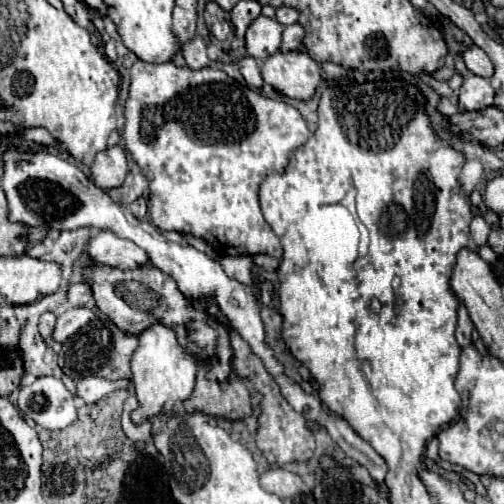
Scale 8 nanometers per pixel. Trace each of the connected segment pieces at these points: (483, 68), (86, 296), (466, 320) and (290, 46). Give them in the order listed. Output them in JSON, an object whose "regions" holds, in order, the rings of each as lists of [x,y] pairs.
{"regions":[[[[469,46],[465,52],[463,52],[463,60],[465,60],[465,66],[477,74],[477,76],[483,76],[483,78],[491,78],[493,74],[493,62],[491,58],[479,48],[479,46]]],[[[71,284],[67,290],[67,300],[71,306],[93,306],[93,294],[87,284]]],[[[459,302],[459,308],[457,308],[457,330],[455,330],[455,338],[459,342],[461,348],[469,346],[471,344],[471,332],[473,332],[473,322],[467,314],[467,308],[463,302]]],[[[299,22],[291,24],[285,28],[283,32],[283,44],[281,44],[281,50],[297,50],[303,42],[303,36],[305,36],[305,30]]]]}

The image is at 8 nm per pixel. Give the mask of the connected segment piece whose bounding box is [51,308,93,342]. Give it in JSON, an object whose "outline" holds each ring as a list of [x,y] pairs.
{"outline":[[[71,308],[65,314],[57,316],[57,324],[53,328],[51,338],[55,342],[65,342],[71,334],[75,334],[81,326],[85,326],[93,318],[91,308]]]}

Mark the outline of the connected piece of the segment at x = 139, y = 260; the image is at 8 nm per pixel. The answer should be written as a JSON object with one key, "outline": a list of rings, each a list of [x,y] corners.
{"outline":[[[101,230],[97,232],[89,242],[87,242],[87,252],[97,264],[107,264],[115,268],[139,268],[149,262],[147,254],[133,244],[131,240],[119,238],[111,230]]]}

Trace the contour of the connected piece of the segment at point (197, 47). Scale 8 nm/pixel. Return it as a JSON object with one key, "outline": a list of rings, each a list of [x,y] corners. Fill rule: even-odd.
{"outline":[[[193,36],[191,42],[183,44],[181,52],[183,52],[183,56],[185,56],[187,66],[193,68],[193,70],[209,66],[209,60],[207,60],[207,46],[205,46],[205,42],[203,42],[201,36]]]}

